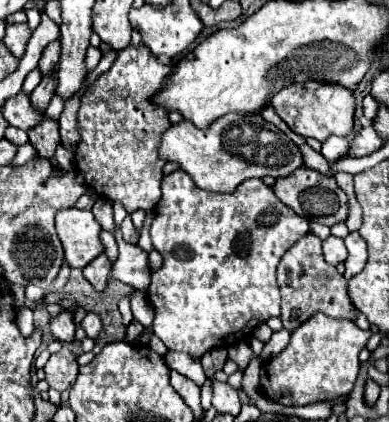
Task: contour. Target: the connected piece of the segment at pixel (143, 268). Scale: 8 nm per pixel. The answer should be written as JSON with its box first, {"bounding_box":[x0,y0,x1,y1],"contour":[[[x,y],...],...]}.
{"bounding_box":[110,202,150,290],"contour":[[[119,202],[113,203],[114,221],[116,229],[114,236],[118,242],[118,258],[112,264],[110,276],[114,280],[126,282],[136,290],[146,290],[150,284],[150,268],[148,268],[148,254],[138,246],[126,244],[122,240],[121,223],[128,215],[124,206]]]}

